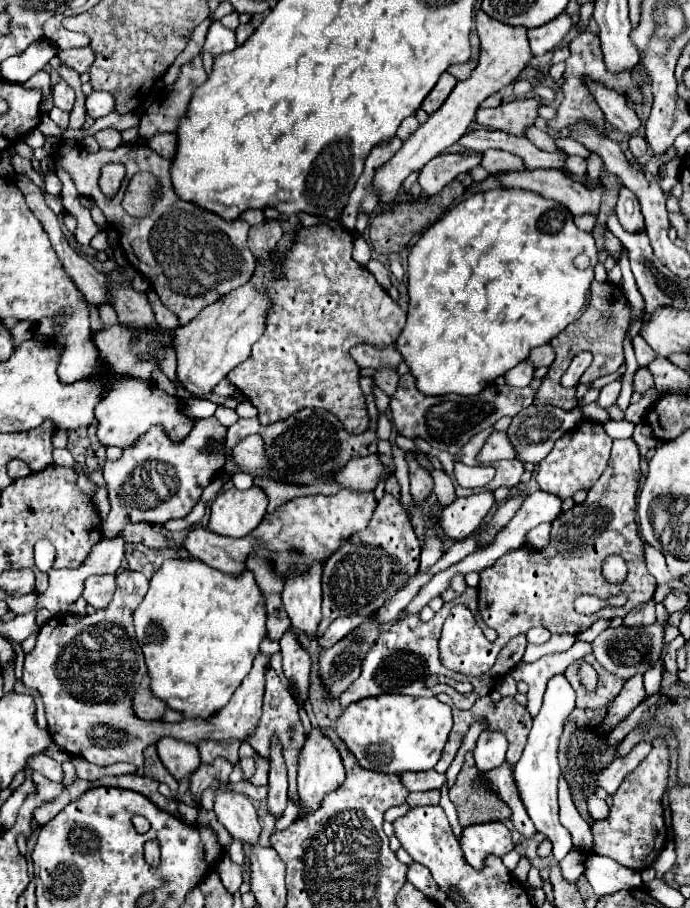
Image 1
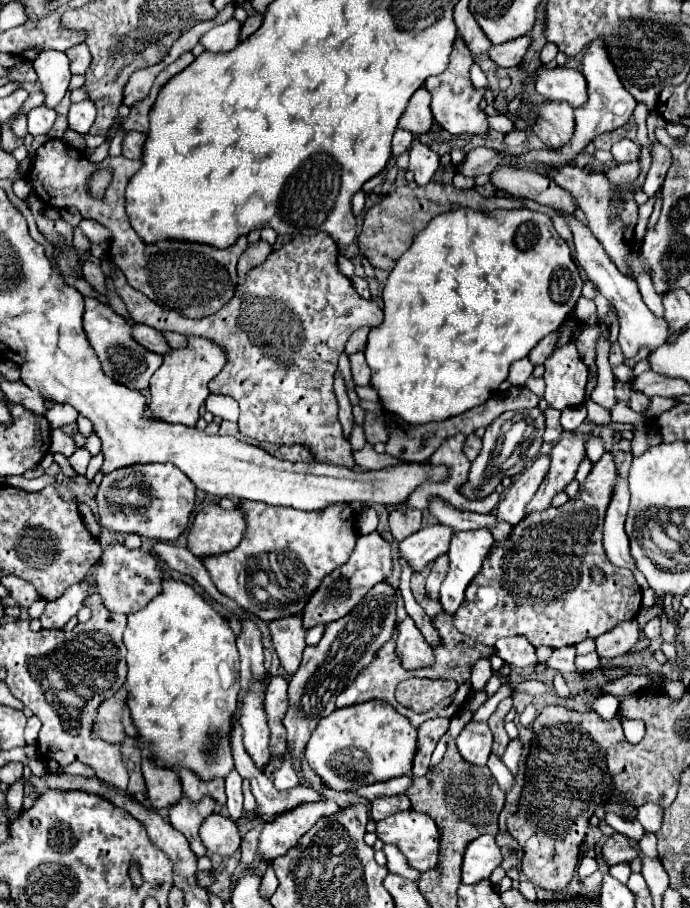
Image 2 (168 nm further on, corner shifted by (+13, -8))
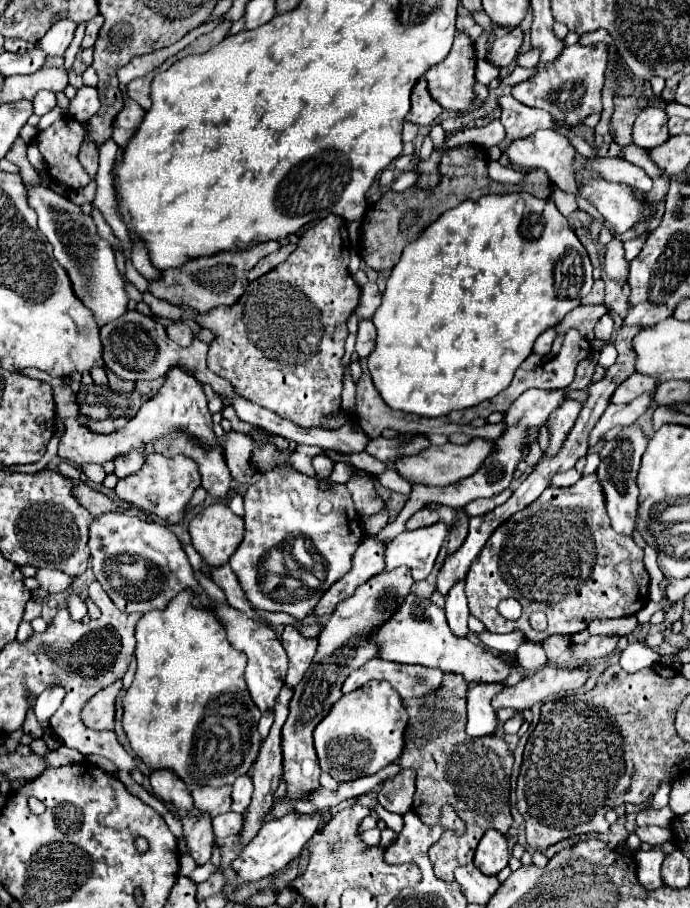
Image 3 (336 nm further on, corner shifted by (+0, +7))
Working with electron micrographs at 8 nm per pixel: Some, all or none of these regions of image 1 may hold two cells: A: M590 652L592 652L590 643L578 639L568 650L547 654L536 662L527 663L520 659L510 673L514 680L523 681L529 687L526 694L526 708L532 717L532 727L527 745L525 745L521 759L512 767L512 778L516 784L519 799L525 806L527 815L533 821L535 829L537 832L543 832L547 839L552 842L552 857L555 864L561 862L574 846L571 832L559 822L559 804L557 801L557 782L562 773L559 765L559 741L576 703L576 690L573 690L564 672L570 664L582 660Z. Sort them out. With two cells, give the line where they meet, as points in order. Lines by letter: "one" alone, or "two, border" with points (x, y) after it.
A: two, border (563, 674), (556, 673), (546, 682), (540, 707), (532, 717)

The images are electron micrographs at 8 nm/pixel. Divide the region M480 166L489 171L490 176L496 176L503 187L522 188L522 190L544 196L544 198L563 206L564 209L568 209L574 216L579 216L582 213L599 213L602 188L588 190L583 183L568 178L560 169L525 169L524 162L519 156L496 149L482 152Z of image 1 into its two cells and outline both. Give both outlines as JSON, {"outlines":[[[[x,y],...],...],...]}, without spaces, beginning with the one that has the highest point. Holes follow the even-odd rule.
{"outlines":[[[[488,149],[482,152],[480,166],[489,171],[490,176],[509,170],[524,170],[525,165],[519,156],[503,150]]],[[[560,169],[509,170],[500,172],[495,176],[503,187],[522,188],[522,190],[528,190],[544,196],[544,198],[563,206],[564,209],[568,209],[574,216],[579,216],[582,213],[599,213],[602,188],[593,191],[588,190],[583,183],[575,182],[575,180],[568,178]]]]}

